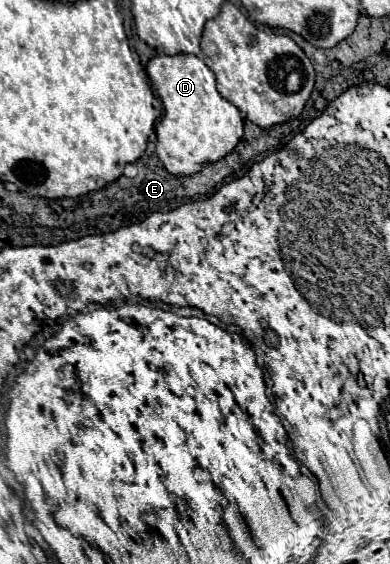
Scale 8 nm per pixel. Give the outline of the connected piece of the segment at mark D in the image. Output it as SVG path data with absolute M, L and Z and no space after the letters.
M156 55L146 65L148 79L164 103L164 117L156 127L156 155L168 173L182 177L198 173L206 163L220 161L240 141L244 119L240 111L216 91L210 67L196 55Z

